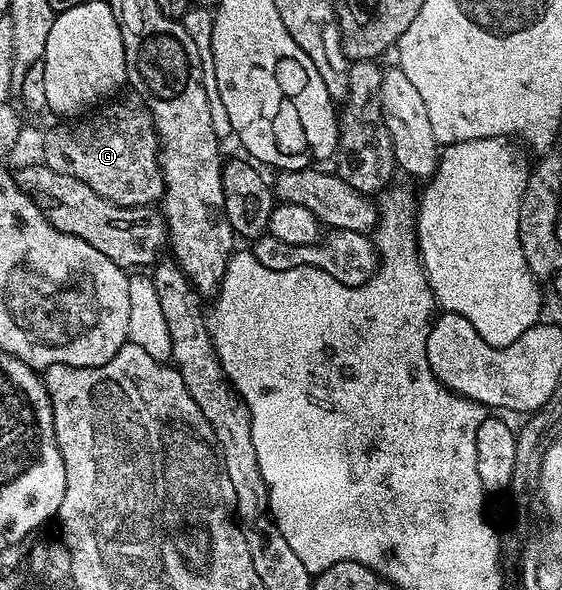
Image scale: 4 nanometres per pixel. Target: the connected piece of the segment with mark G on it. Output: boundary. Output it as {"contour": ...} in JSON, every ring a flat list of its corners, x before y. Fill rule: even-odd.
{"contour":[[133,92,127,95,127,98,115,97,77,120,67,121,70,122,67,126,52,127,42,142,41,161,48,168,64,176,76,176,76,180,84,180,84,184,88,184,92,192,104,196,104,200,112,200,112,204,149,206,157,203,162,197,162,166,158,163,158,133,154,127,154,118,142,97]]}

